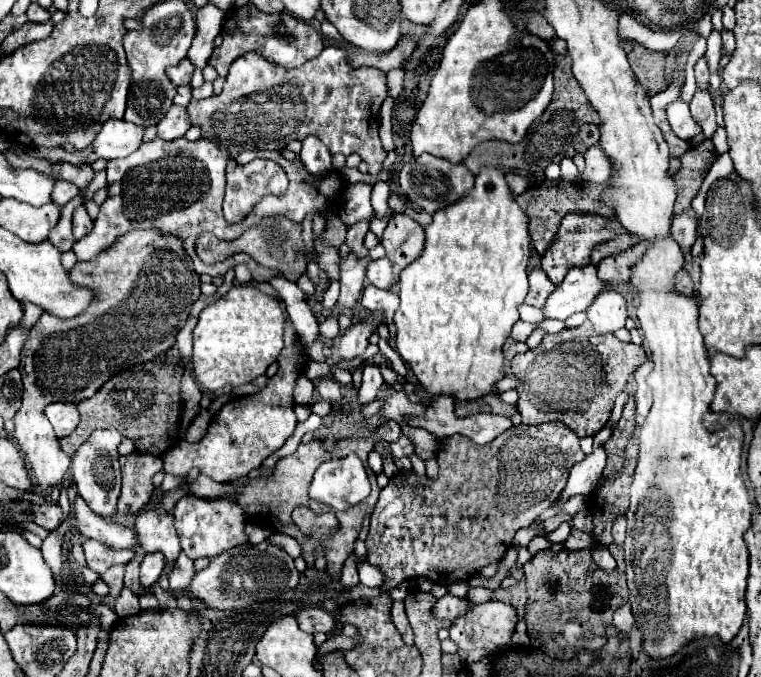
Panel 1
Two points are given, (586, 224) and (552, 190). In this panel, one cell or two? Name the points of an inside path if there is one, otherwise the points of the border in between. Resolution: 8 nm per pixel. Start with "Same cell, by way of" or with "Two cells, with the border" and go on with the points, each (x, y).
Two cells, with the border (541, 256), (555, 242), (561, 221), (565, 218), (565, 215), (569, 213), (584, 213), (600, 215), (605, 219), (615, 218)

